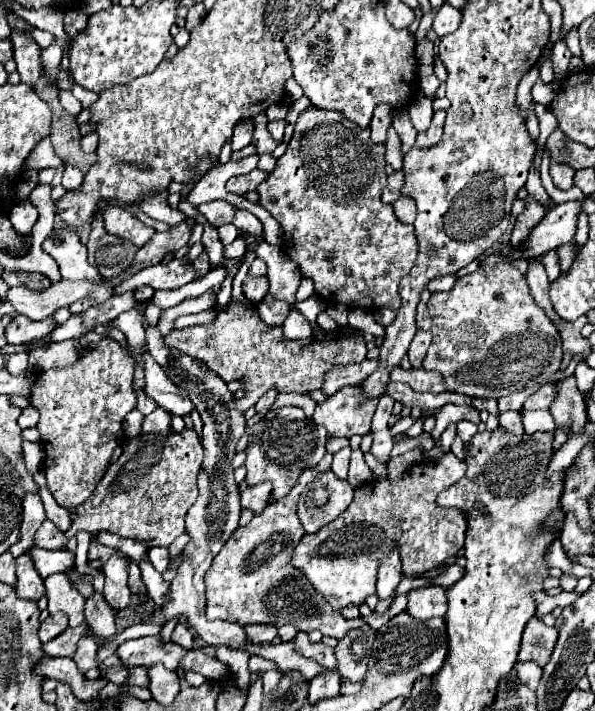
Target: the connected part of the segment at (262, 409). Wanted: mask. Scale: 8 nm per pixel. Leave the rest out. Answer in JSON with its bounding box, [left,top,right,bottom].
[255,389,279,415]

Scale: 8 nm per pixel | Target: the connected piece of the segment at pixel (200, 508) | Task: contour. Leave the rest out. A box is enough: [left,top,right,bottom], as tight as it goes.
[143,315,249,649]

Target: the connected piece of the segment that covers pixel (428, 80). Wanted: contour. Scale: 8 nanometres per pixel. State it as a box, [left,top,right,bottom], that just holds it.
[419,75,440,99]

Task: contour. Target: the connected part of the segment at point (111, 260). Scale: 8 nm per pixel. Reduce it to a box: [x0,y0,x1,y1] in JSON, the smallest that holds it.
[87,211,137,277]

